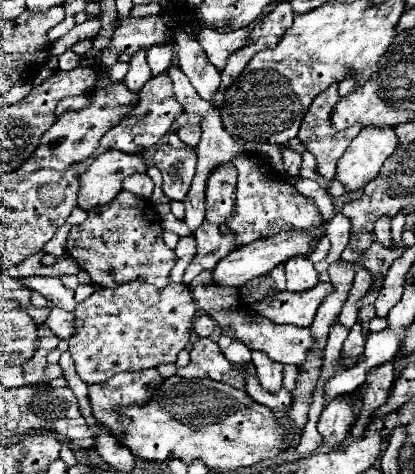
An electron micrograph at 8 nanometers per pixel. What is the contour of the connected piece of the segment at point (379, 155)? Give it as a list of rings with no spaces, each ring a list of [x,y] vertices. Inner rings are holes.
[[[363,128],[359,136],[349,144],[345,154],[337,162],[337,180],[349,190],[359,190],[363,188],[369,180],[373,180],[379,174],[381,164],[393,154],[397,148],[397,138],[395,138],[395,128]]]

